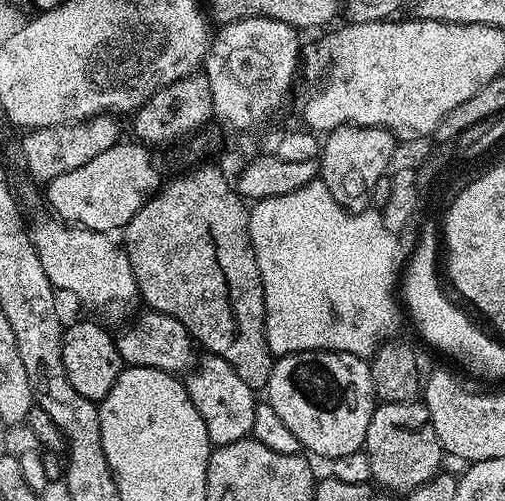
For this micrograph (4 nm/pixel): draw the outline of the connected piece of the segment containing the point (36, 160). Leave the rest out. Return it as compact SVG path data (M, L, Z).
M113 114L93 115L91 119L83 119L80 123L61 123L60 125L48 125L36 127L25 132L22 139L22 163L26 171L34 179L39 179L42 185L51 179L60 177L60 173L72 173L72 169L80 169L104 153L104 149L112 149L114 143L119 142L118 123Z

